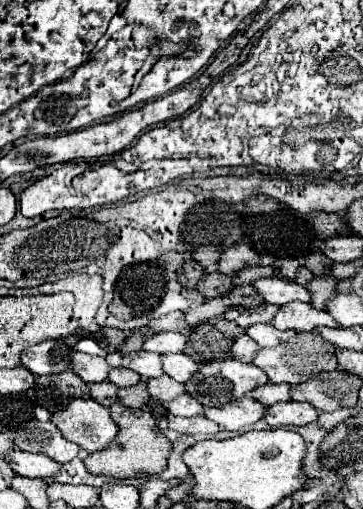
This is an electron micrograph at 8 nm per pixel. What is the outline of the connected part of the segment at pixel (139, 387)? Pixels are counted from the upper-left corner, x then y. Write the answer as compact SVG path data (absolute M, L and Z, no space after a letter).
M140 381L140 383L136 383L134 387L124 387L124 389L120 389L118 399L120 399L120 403L126 405L126 407L142 409L142 407L148 403L150 395L148 395L148 391L146 391L146 383Z

